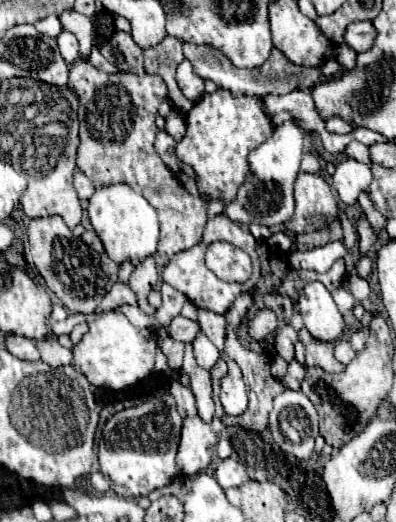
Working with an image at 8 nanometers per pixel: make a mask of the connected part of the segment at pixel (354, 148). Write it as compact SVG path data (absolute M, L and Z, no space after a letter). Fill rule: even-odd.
M350 142L348 146L346 146L346 150L344 150L348 156L352 156L354 160L364 160L366 164L370 162L370 156L368 156L368 148L364 146L364 144L360 144L360 142Z

